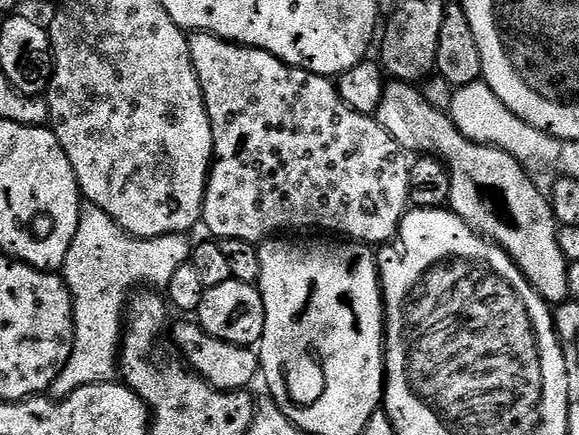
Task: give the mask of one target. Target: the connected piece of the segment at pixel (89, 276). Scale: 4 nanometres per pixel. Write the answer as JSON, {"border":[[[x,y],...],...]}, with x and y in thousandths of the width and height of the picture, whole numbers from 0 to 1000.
{"border":[[[147,467],[138,480],[135,501],[135,538],[128,538],[128,556],[121,556],[121,575],[114,584],[114,602],[107,618],[107,641],[124,678],[124,729],[128,731],[128,805],[107,841],[107,860],[93,869],[86,894],[98,920],[111,920],[128,897],[157,883],[185,883],[202,862],[207,825],[207,795],[218,752],[218,710],[225,683],[237,667],[254,657],[263,667],[288,664],[294,639],[307,623],[307,611],[326,605],[332,561],[323,540],[302,533],[273,547],[245,547],[214,533],[183,483]]]}

